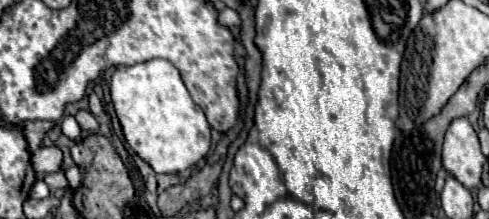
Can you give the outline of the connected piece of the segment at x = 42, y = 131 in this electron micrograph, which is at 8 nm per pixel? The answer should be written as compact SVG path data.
M32 121L32 123L24 125L24 135L28 139L28 149L32 153L42 145L42 139L48 135L50 129L54 129L54 125L56 123L52 123L52 121Z

